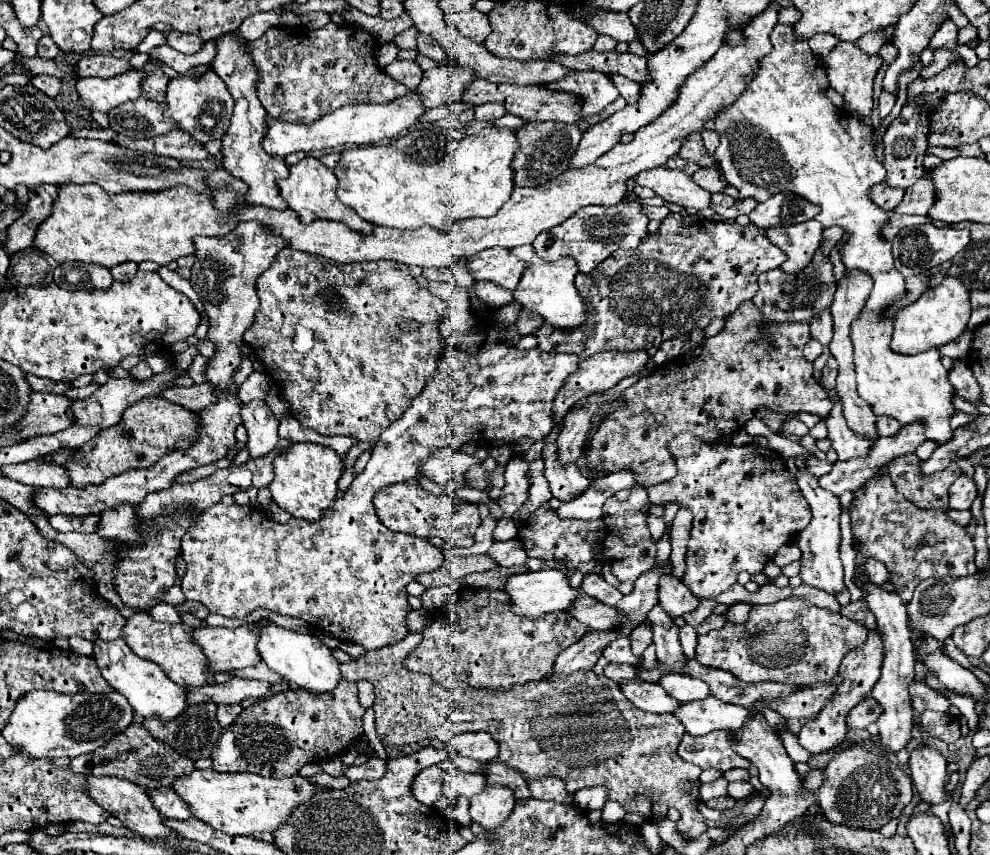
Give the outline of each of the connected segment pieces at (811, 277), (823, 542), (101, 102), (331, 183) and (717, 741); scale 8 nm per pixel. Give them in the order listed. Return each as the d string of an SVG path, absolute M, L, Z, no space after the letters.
M816 251L810 265L798 275L788 275L782 269L772 269L758 277L758 285L760 289L754 295L752 303L762 311L764 319L770 323L784 323L784 321L808 323L814 315L830 307L834 299L834 291L836 291L836 283L832 277L832 265L828 259L820 255L820 251Z
M798 473L798 487L812 509L812 521L810 521L810 525L806 525L800 531L800 537L798 537L798 547L802 551L802 569L800 569L802 583L822 589L832 595L842 593L842 591L846 591L846 585L844 585L844 569L842 569L842 561L840 561L840 553L838 553L840 513L842 513L840 501L830 491L820 489L818 479L810 473Z
M130 69L112 79L98 79L98 77L78 79L76 91L80 95L80 107L88 111L108 113L110 109L122 103L134 101L140 97L142 77L144 77L142 71Z
M304 157L300 163L290 167L290 177L278 181L280 187L280 195L284 197L284 201L288 203L288 207L292 211L296 211L296 215L302 219L302 223L312 223L316 219L328 219L328 221L338 221L348 225L350 229L362 233L362 235L370 235L374 225L366 223L364 219L360 219L352 209L348 209L338 197L336 197L336 175L332 169L328 169L320 159L316 157Z
M712 731L702 737L690 737L684 735L678 745L678 755L686 759L688 763L694 763L702 769L718 769L720 773L726 773L734 767L748 769L750 761L740 757L732 749L734 737L726 731Z

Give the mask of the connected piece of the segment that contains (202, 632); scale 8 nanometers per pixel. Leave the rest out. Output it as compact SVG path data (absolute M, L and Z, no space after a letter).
M258 621L236 629L204 627L194 631L194 641L204 649L212 671L244 669L262 661L258 655Z

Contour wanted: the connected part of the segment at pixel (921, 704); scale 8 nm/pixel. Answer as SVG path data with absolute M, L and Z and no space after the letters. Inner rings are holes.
M912 681L910 683L910 699L912 699L912 707L916 711L940 711L940 713L948 713L950 701L946 695L942 695L940 691L928 687L922 681Z

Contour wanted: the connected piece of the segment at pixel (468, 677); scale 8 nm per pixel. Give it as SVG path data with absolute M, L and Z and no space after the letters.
M503 590L464 592L460 594L458 603L464 603L460 613L448 605L432 613L434 619L422 631L424 639L406 659L406 667L410 671L434 675L434 681L438 683L456 679L468 683L470 687L508 689L516 683L548 677L556 655L588 631L586 625L578 623L578 619L566 611L546 613L538 619L516 615Z

